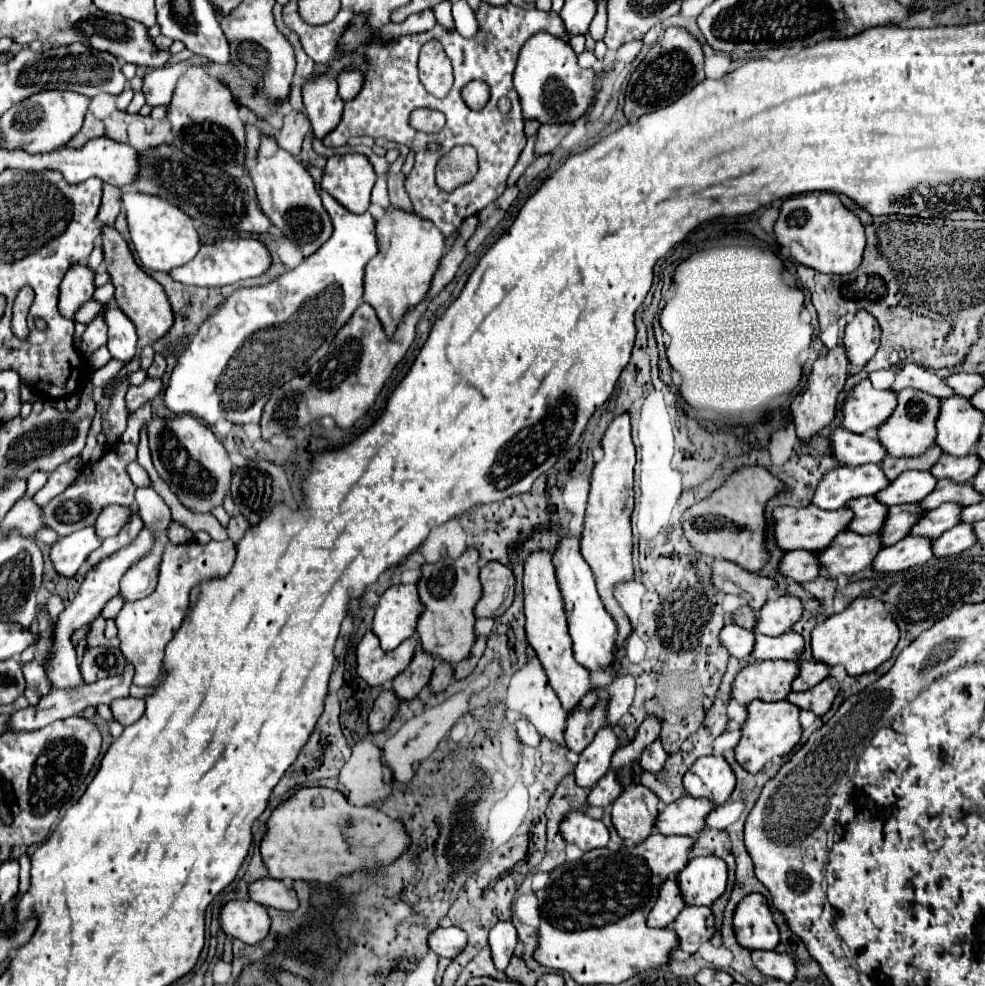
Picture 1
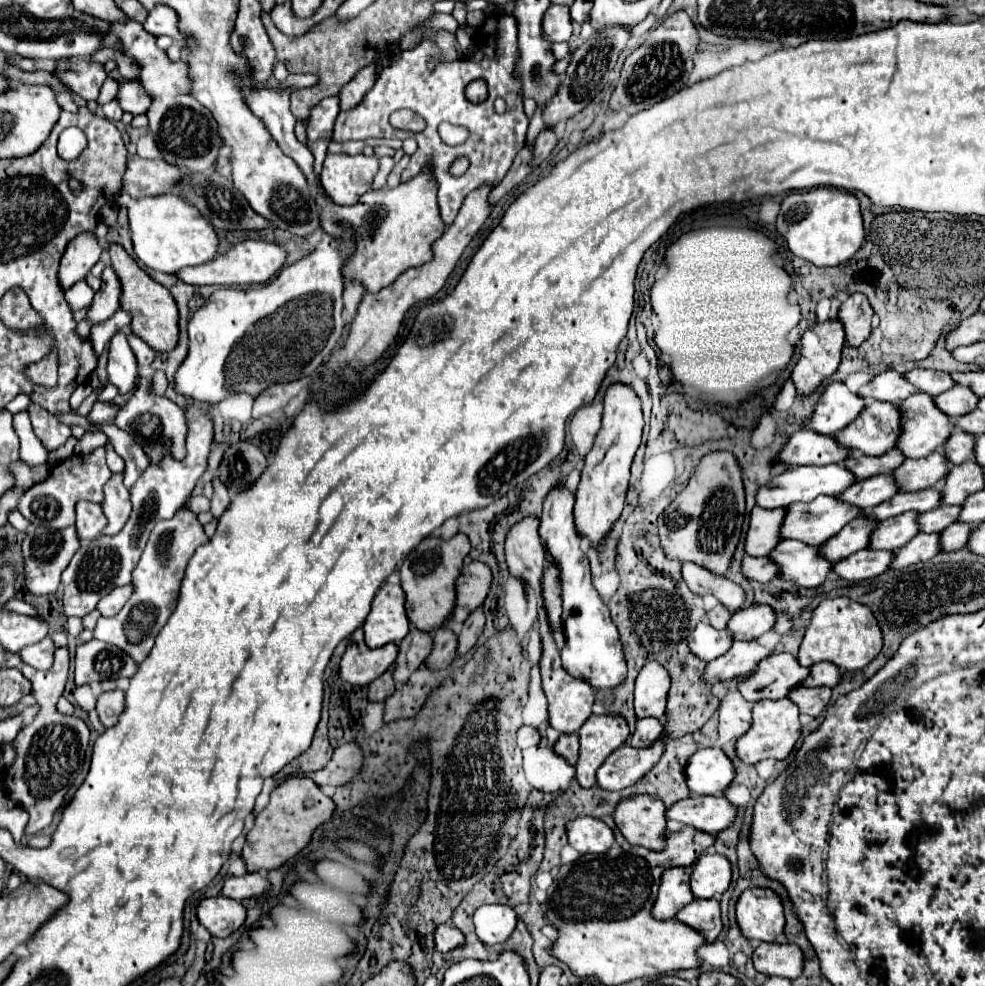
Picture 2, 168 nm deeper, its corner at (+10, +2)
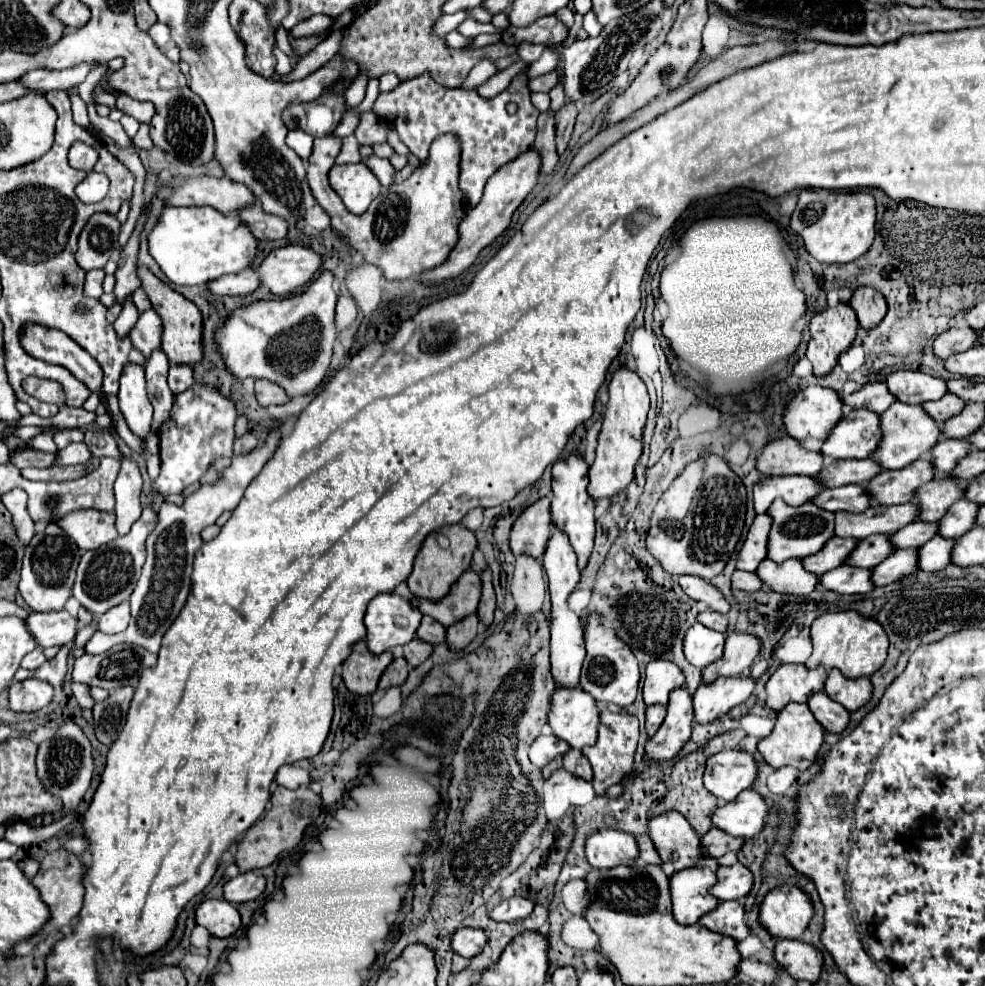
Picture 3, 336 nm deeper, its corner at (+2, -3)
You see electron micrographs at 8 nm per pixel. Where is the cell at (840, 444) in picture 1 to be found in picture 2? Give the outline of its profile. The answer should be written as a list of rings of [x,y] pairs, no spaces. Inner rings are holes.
[[[798,430],[794,432],[788,442],[784,444],[782,452],[778,454],[778,462],[786,466],[800,466],[800,464],[842,464],[848,450],[842,450],[832,436],[814,434],[812,430]]]

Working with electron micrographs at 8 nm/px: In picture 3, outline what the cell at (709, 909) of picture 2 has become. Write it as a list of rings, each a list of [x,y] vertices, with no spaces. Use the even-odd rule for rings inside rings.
[[[720,901],[714,911],[708,911],[700,921],[702,927],[728,935],[736,941],[750,935],[746,923],[744,923],[744,907],[740,901]]]

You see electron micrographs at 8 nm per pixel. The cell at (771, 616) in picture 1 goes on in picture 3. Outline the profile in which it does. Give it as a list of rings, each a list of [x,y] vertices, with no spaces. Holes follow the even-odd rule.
[[[740,631],[728,633],[722,659],[718,663],[708,665],[702,671],[704,683],[714,681],[720,675],[740,675],[740,673],[744,673],[758,653],[760,653],[760,639],[756,635],[740,633]]]

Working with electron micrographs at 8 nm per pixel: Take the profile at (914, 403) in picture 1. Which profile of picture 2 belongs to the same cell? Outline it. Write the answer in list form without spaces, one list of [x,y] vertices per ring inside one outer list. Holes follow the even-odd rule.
[[[868,400],[858,418],[842,428],[834,438],[848,450],[860,450],[862,454],[876,456],[894,448],[898,430],[898,408],[890,402]]]

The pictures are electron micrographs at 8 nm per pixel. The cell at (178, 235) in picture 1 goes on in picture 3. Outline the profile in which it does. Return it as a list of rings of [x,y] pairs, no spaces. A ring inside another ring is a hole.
[[[164,207],[148,235],[148,251],[164,275],[176,285],[204,285],[220,275],[238,273],[250,265],[258,241],[238,217],[226,217],[212,207]]]

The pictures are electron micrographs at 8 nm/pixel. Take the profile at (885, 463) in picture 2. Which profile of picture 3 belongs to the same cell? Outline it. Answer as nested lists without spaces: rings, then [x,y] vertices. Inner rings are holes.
[[[846,459],[846,461],[832,461],[820,471],[820,479],[826,487],[840,487],[840,485],[866,485],[874,475],[878,475],[882,467],[874,463],[874,459]]]

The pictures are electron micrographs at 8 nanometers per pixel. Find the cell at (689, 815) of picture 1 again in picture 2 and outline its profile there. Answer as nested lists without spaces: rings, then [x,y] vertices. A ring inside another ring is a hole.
[[[690,796],[676,802],[668,812],[668,820],[690,824],[708,834],[718,834],[736,820],[738,808],[728,802],[726,796]]]

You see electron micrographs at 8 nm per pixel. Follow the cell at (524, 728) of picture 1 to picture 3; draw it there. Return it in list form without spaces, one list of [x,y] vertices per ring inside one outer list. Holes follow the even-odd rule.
[[[548,733],[548,735],[538,735],[536,741],[530,745],[530,761],[536,767],[544,767],[548,761],[552,761],[554,757],[558,757],[560,753],[564,755],[570,749],[568,743],[562,743],[556,735]]]

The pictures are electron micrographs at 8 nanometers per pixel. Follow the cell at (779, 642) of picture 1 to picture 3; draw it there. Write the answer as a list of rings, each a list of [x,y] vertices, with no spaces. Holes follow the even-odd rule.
[[[738,675],[730,679],[716,679],[714,683],[702,683],[694,695],[694,717],[698,723],[710,723],[730,711],[734,705],[744,703],[754,691],[756,679],[750,675]]]

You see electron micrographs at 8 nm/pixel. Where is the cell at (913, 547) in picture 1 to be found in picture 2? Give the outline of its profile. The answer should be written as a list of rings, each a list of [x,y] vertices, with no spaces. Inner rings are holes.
[[[860,550],[844,560],[832,564],[832,572],[848,582],[862,582],[868,578],[876,578],[888,570],[892,554],[884,550]]]

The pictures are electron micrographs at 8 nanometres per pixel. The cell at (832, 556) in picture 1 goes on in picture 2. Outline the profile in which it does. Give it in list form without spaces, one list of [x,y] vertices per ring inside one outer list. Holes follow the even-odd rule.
[[[782,540],[768,556],[778,566],[778,578],[790,580],[802,588],[820,586],[830,574],[830,564],[814,546],[802,546],[796,540]]]

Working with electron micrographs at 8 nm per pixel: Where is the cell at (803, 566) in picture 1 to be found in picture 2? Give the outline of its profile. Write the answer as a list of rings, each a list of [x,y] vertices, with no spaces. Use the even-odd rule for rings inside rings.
[[[744,556],[742,558],[742,574],[748,580],[756,580],[756,582],[768,582],[772,578],[778,576],[778,570],[772,562],[768,562],[768,558],[750,558]]]

